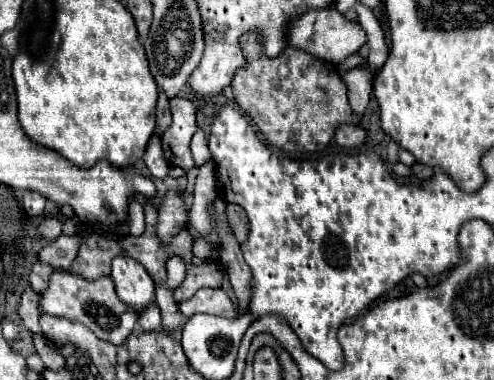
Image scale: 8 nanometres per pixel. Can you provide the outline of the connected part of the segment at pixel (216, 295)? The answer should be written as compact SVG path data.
M201 289L199 293L193 295L189 301L177 303L181 313L189 319L195 313L207 313L207 315L217 315L217 317L227 317L235 319L237 317L237 307L229 299L229 295L223 289Z

